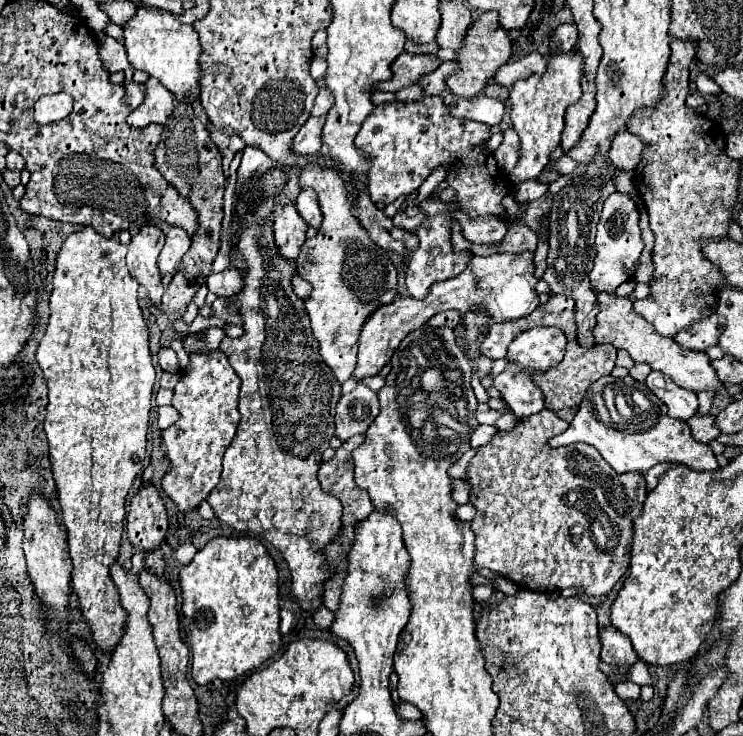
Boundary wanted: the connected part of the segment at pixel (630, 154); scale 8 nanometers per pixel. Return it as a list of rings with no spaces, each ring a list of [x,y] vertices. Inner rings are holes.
[[[623,130],[623,132],[619,132],[615,136],[613,146],[611,146],[607,156],[611,158],[615,168],[619,168],[619,170],[633,170],[641,162],[643,150],[645,150],[645,142],[639,136]]]

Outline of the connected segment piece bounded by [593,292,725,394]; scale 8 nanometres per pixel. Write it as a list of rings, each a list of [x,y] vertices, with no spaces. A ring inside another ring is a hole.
[[[599,292],[597,294],[599,314],[597,314],[597,326],[593,328],[593,336],[599,344],[613,344],[615,348],[623,348],[631,354],[635,362],[647,362],[653,370],[659,370],[671,380],[675,380],[677,386],[693,390],[693,392],[725,392],[725,384],[715,376],[715,370],[709,364],[709,358],[705,352],[693,352],[683,350],[673,338],[665,338],[655,332],[655,328],[637,312],[633,312],[633,302],[629,298],[619,298],[615,294]]]

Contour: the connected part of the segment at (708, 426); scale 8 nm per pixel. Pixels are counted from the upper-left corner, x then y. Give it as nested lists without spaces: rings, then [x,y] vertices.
[[[707,414],[707,416],[693,416],[693,418],[687,420],[687,424],[689,424],[694,438],[699,439],[700,442],[705,442],[705,444],[715,440],[721,434],[719,428],[715,426],[711,414]]]

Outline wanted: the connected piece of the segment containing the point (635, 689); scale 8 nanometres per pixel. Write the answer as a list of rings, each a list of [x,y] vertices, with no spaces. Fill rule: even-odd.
[[[633,682],[615,684],[615,692],[619,698],[639,698],[639,690],[641,690],[641,686],[637,686]]]

